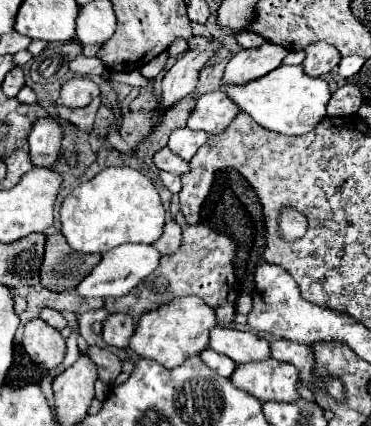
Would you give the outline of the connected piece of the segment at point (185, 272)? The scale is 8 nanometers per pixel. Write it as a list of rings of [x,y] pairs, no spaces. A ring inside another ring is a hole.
[[[181,212],[175,214],[177,224],[181,224],[183,230],[183,242],[177,248],[175,254],[169,256],[161,256],[161,262],[157,266],[157,270],[147,278],[147,282],[141,282],[141,286],[137,286],[137,290],[133,290],[131,294],[123,296],[121,300],[107,298],[105,300],[105,310],[107,312],[127,312],[133,318],[139,318],[143,312],[149,312],[177,296],[199,296],[203,298],[217,316],[217,322],[221,326],[227,326],[233,322],[233,314],[235,314],[235,300],[239,296],[239,288],[237,288],[237,278],[235,278],[235,270],[233,270],[233,258],[235,258],[235,242],[231,238],[225,238],[223,234],[217,234],[215,230],[211,230],[205,224],[197,224],[197,226],[189,226],[185,224],[185,218]],[[121,302],[121,306],[113,306]]]

